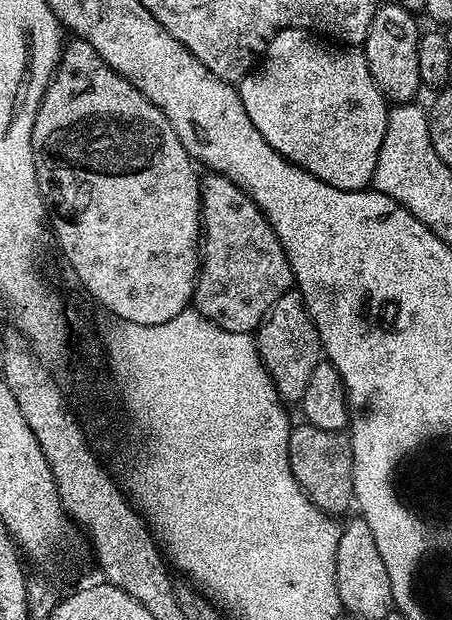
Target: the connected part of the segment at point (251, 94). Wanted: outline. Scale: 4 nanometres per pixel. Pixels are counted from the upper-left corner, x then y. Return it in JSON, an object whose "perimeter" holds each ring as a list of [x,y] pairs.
{"perimeter":[[[308,28],[279,30],[279,34],[275,34],[275,38],[271,38],[265,55],[261,57],[253,71],[239,81],[239,91],[243,98],[243,106],[247,106],[247,118],[251,118],[251,122],[255,122],[255,130],[259,130],[259,134],[263,134],[263,138],[267,138],[267,142],[275,150],[279,150],[279,154],[286,156],[292,164],[297,164],[303,170],[315,174],[315,178],[344,192],[359,192],[372,185],[375,166],[379,162],[379,146],[383,146],[383,134],[387,130],[390,105],[378,90],[376,82],[371,78],[371,70],[365,61],[364,51],[350,50],[345,46],[334,46],[332,43],[318,38]]]}

